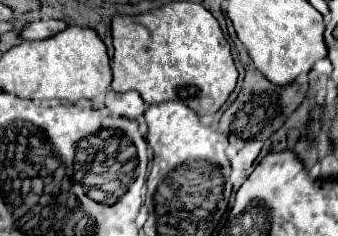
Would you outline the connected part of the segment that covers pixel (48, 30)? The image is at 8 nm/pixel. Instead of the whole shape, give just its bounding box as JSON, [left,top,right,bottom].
[20,20,66,40]

